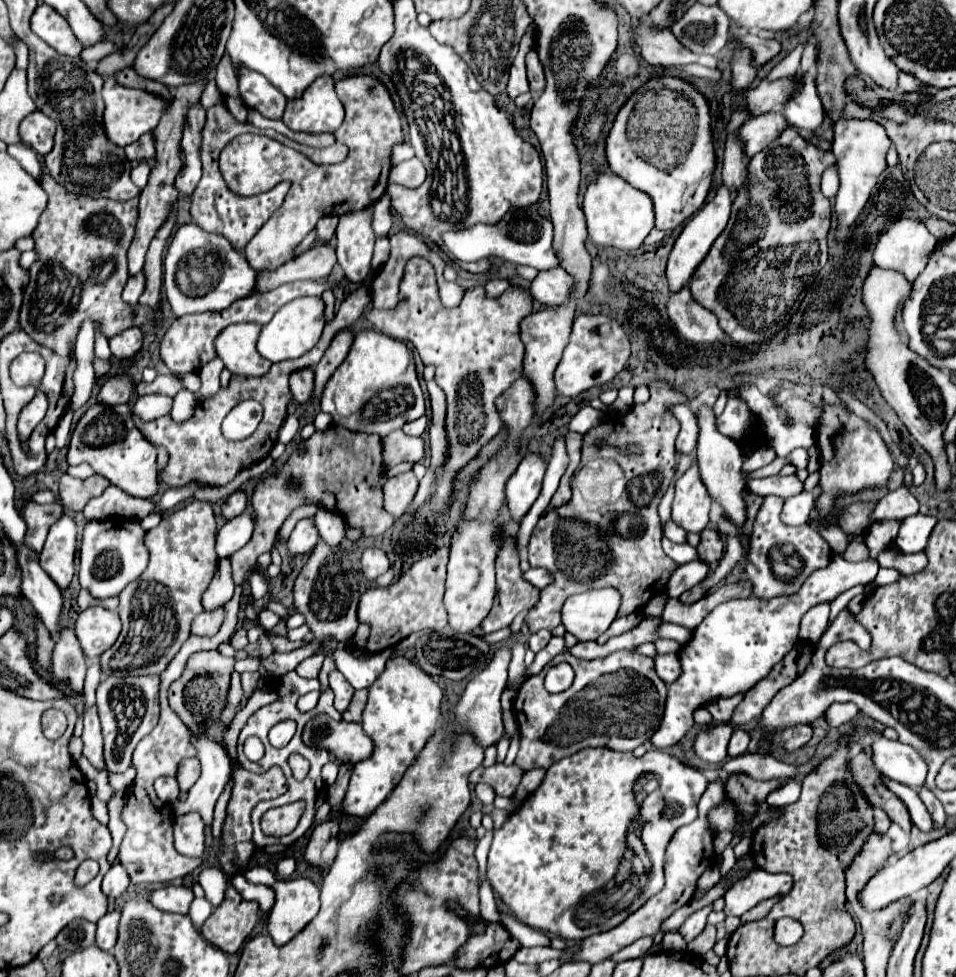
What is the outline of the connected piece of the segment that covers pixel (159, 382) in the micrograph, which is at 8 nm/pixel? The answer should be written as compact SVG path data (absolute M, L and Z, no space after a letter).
M158 375L152 383L144 383L140 381L136 387L136 395L148 395L148 393L164 393L164 395L170 395L174 397L180 389L182 389L182 383L172 375Z

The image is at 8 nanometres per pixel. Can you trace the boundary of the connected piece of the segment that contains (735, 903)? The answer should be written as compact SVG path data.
M754 869L726 891L724 913L740 917L762 899L770 899L774 895L788 895L790 887L792 877L788 873L768 873L764 869Z

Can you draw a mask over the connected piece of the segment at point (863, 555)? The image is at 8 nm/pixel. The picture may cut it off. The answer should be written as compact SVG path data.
M852 541L848 545L848 549L844 551L844 559L846 561L864 561L868 559L868 547L864 541Z

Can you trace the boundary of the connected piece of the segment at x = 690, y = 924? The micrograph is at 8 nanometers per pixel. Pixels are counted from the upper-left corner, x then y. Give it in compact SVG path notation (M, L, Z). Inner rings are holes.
M708 905L708 907L704 907L704 909L696 911L694 915L690 915L690 917L682 923L682 927L680 927L678 931L680 931L680 935L682 935L688 943L702 933L702 929L704 929L704 925L706 925L706 917L708 917L710 911L712 911L712 905Z

